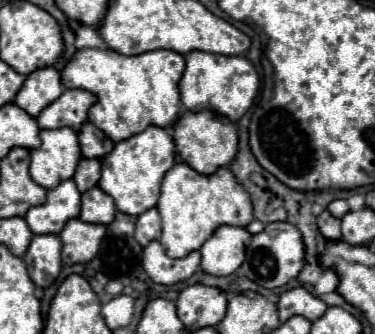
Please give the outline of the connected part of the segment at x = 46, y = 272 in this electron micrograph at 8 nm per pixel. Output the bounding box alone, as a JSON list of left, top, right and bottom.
[23,234,61,288]

